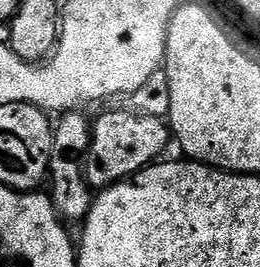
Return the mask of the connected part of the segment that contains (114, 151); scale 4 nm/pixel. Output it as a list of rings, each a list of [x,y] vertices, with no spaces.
[[[136,110],[103,112],[94,117],[91,126],[91,145],[83,158],[83,172],[92,189],[110,188],[135,175],[148,164],[156,163],[172,143],[171,129],[166,119],[146,116]]]

